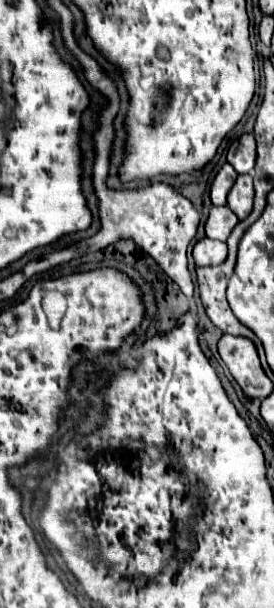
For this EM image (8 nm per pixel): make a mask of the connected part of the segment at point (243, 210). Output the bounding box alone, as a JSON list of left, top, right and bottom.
[228,175,254,219]

